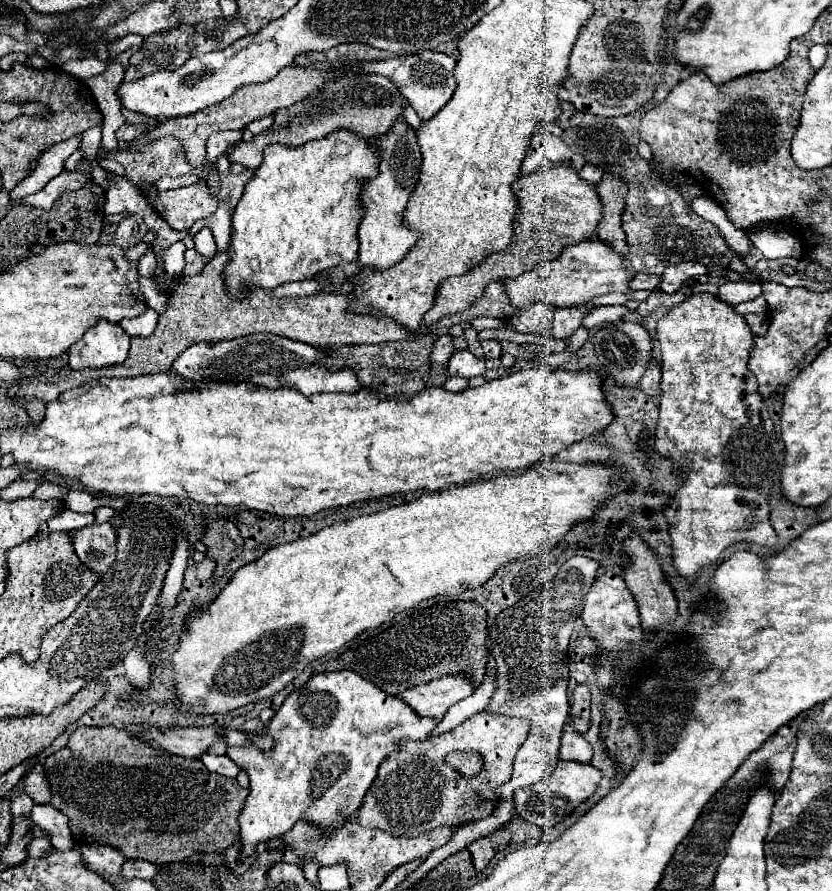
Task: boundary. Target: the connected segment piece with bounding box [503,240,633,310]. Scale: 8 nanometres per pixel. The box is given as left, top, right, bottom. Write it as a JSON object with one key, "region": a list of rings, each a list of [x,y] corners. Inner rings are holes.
{"region":[[[587,240],[563,248],[563,252],[555,260],[539,264],[531,272],[525,272],[517,278],[507,278],[503,286],[505,286],[505,294],[511,300],[511,306],[515,306],[517,310],[525,310],[539,300],[563,308],[563,306],[579,306],[595,296],[603,296],[609,292],[631,294],[633,290],[627,286],[629,280],[631,276],[623,268],[621,256],[613,254],[613,250],[603,242]]]}

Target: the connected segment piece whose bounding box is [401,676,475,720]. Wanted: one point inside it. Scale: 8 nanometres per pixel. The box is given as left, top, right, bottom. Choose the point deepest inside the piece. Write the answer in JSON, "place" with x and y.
{"place":[432,700]}

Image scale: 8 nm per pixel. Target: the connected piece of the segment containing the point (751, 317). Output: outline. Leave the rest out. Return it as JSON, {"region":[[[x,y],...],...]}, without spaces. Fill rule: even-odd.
{"region":[[[747,314],[745,320],[747,320],[747,324],[755,336],[765,334],[769,328],[769,316],[767,314]]]}

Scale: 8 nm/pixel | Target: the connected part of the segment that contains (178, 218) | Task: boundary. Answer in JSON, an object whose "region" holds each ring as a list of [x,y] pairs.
{"region":[[[199,180],[187,188],[159,192],[151,206],[173,230],[187,230],[195,220],[209,218],[217,210],[217,200],[211,196],[207,182]]]}

